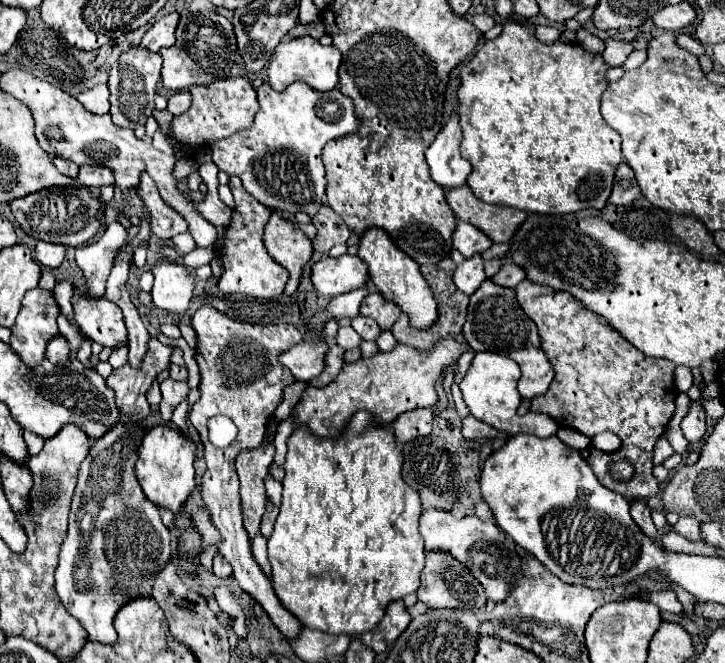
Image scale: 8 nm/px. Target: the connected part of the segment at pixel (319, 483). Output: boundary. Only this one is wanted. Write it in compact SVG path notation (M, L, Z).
M358 412L352 416L352 424L348 426L348 434L340 436L340 440L316 440L308 430L294 432L292 438L288 438L288 454L284 462L284 492L282 492L282 506L280 514L274 522L274 532L268 538L268 558L272 564L272 586L276 596L280 598L282 606L292 612L302 626L322 630L332 636L348 634L352 638L360 638L364 632L372 632L378 628L378 622L384 616L384 610L390 602L402 600L406 594L412 594L420 588L420 572L424 568L424 540L418 532L418 516L422 512L420 498L414 488L408 488L402 480L402 452L396 448L394 434L386 428L372 428L372 416L368 412Z

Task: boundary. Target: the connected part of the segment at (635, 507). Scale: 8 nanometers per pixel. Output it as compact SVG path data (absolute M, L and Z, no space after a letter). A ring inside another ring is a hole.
M634 502L630 506L630 514L632 514L634 522L640 524L640 528L642 528L642 532L646 536L650 536L650 538L656 538L658 536L658 530L656 530L652 518L650 518L650 508L648 508L646 502Z

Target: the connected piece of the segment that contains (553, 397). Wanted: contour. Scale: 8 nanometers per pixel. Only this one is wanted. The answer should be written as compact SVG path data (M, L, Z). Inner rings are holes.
M522 280L516 286L516 300L522 310L538 326L542 350L554 366L554 380L546 394L532 398L532 412L544 412L552 416L560 426L578 430L586 436L610 430L622 440L622 448L614 454L592 452L588 464L598 474L598 480L624 494L628 500L650 498L660 492L658 480L652 476L654 446L666 432L666 426L674 414L674 364L664 358L648 358L638 348L632 348L628 340L616 336L604 320L574 310L574 302L568 292L556 292L552 288L540 288L530 280ZM618 460L628 460L634 468L630 480L616 480L610 474L610 466Z

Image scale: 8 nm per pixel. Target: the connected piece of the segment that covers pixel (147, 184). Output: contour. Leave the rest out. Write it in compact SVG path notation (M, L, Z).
M148 174L140 176L140 186L142 186L142 200L150 210L150 232L152 232L152 236L162 238L162 240L170 240L176 234L188 230L184 218L160 198L158 188Z

